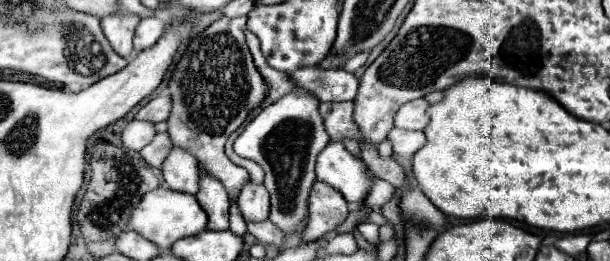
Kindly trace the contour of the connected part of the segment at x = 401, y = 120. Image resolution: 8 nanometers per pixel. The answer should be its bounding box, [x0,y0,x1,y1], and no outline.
[394,98,430,130]

